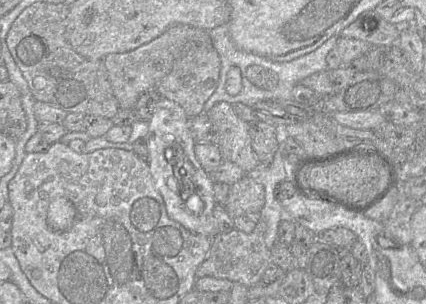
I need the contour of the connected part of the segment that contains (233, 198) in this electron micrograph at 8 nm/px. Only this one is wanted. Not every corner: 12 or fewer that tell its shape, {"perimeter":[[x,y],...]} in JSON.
{"perimeter":[[255,175],[229,189],[232,217],[259,215],[265,190]]}

